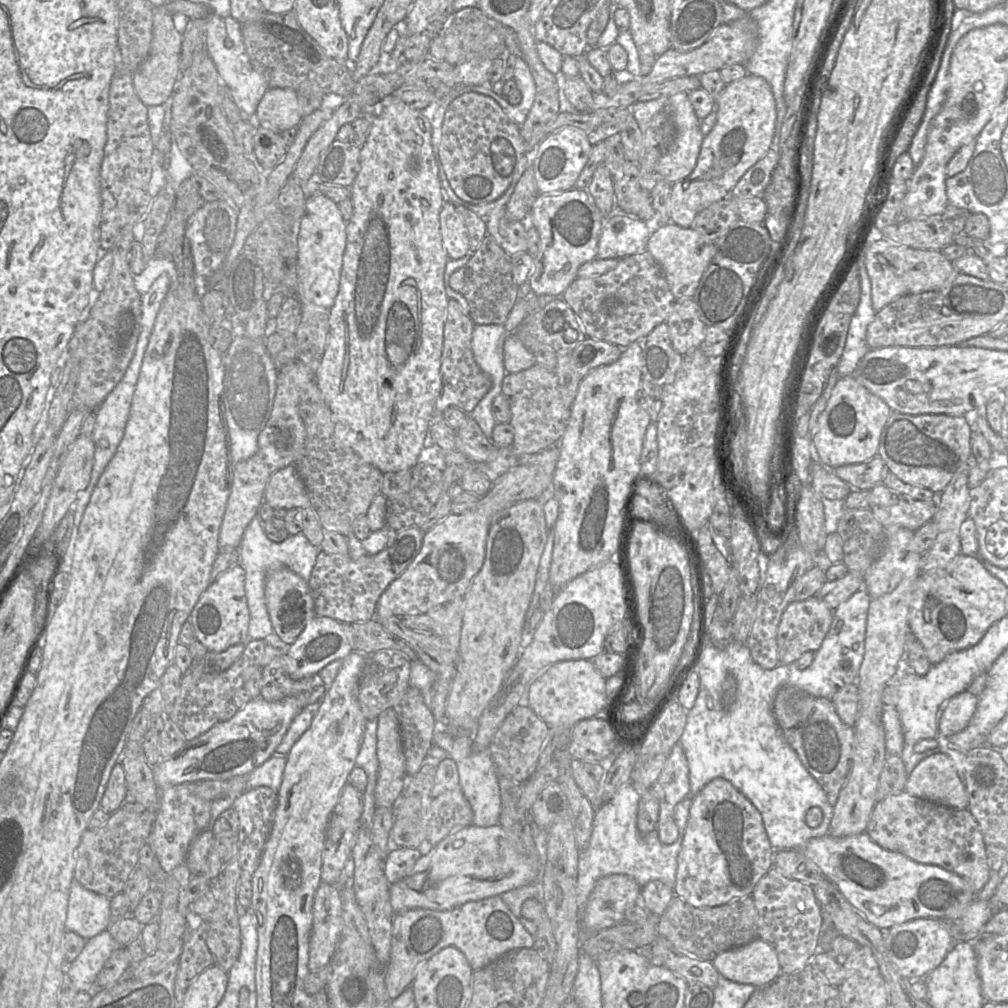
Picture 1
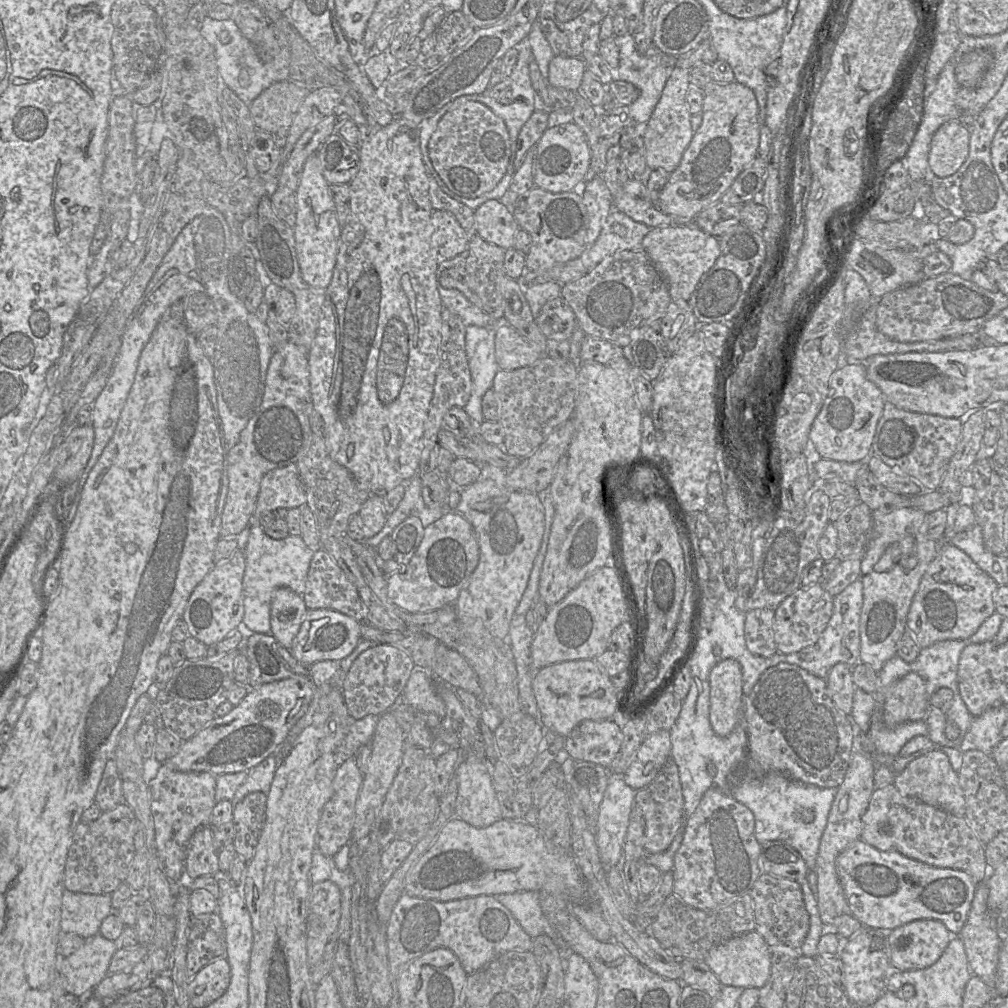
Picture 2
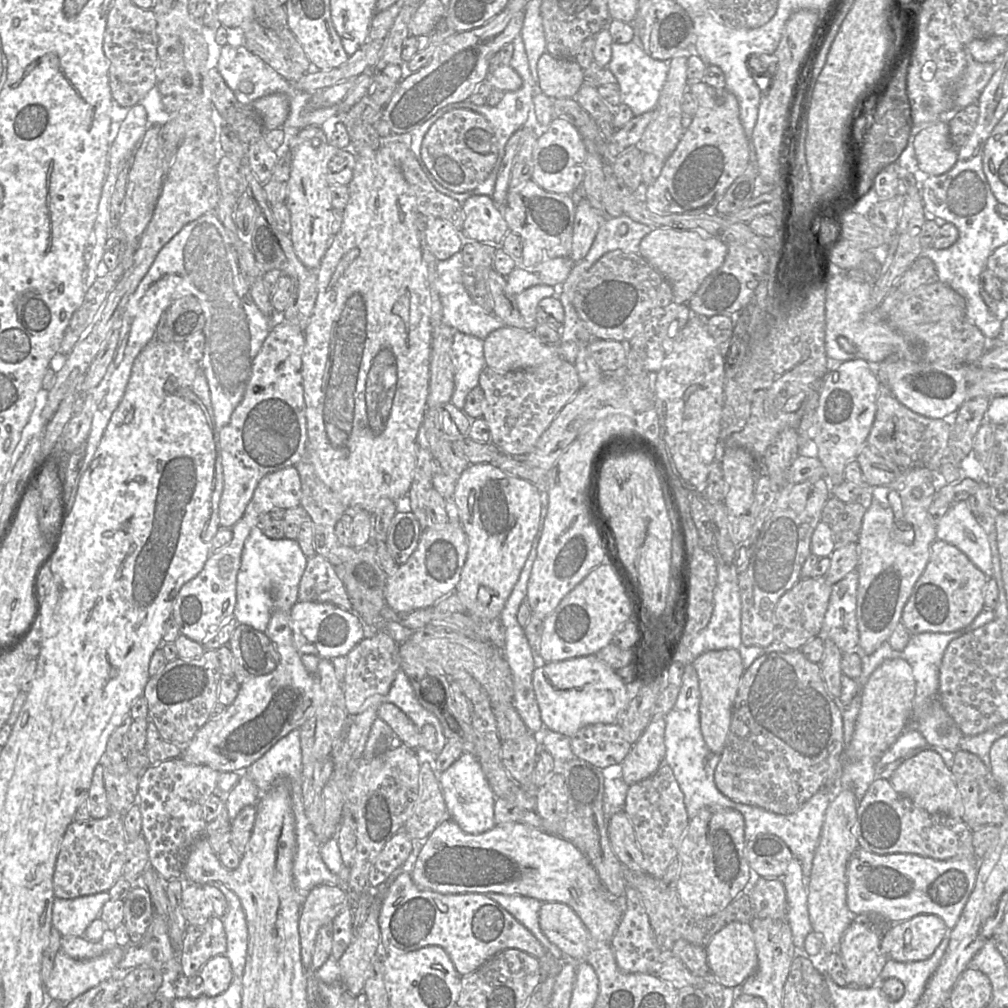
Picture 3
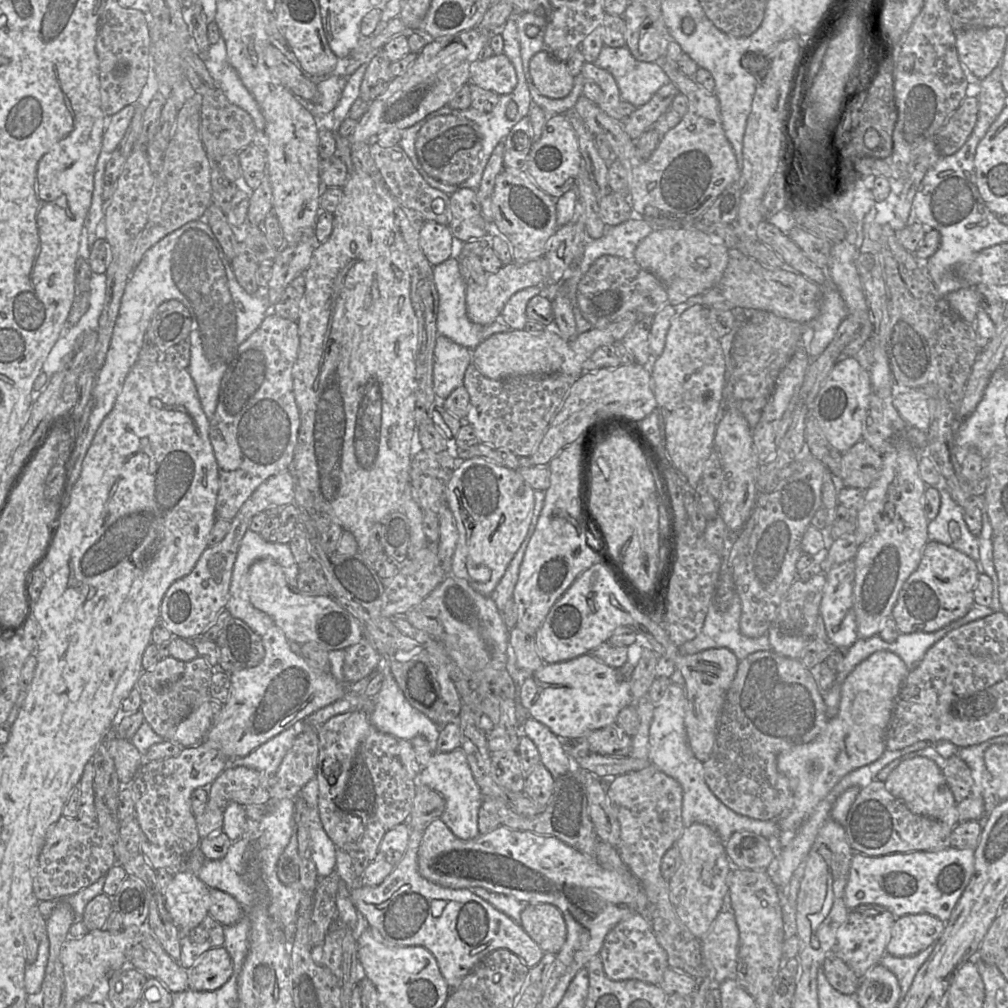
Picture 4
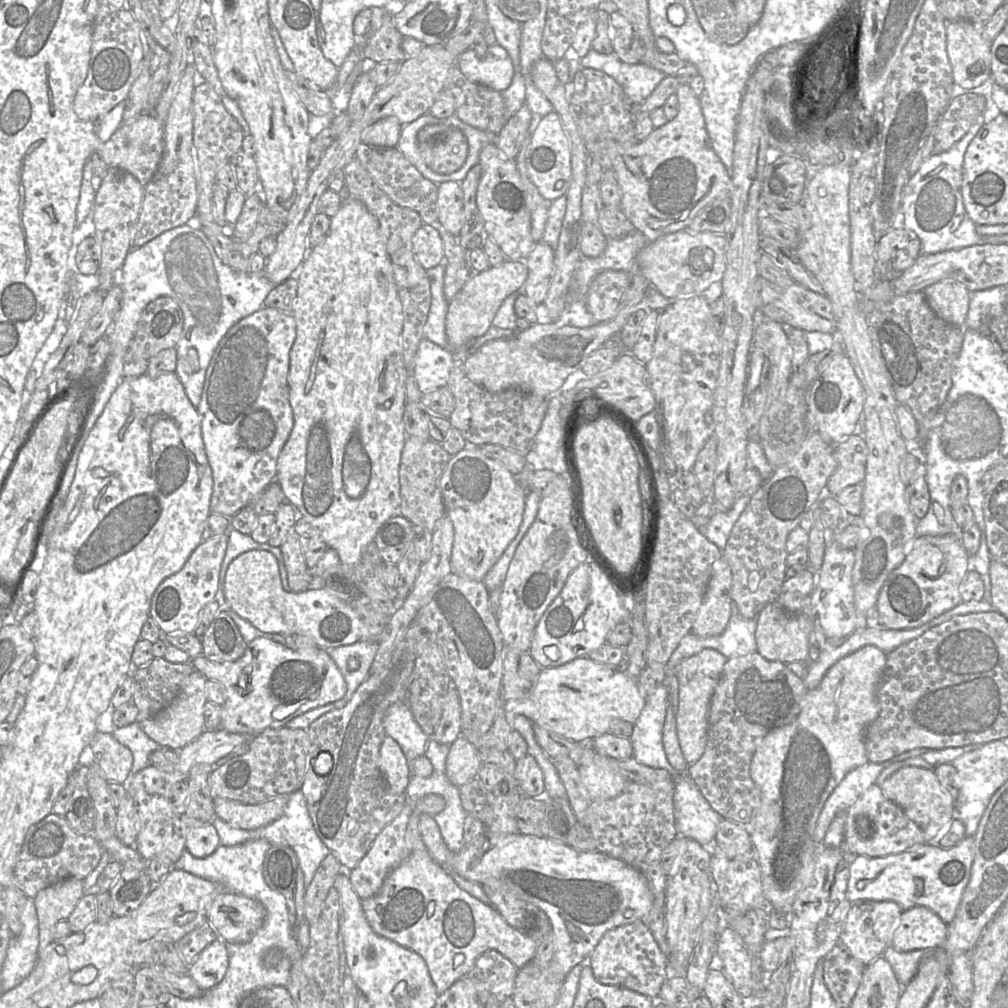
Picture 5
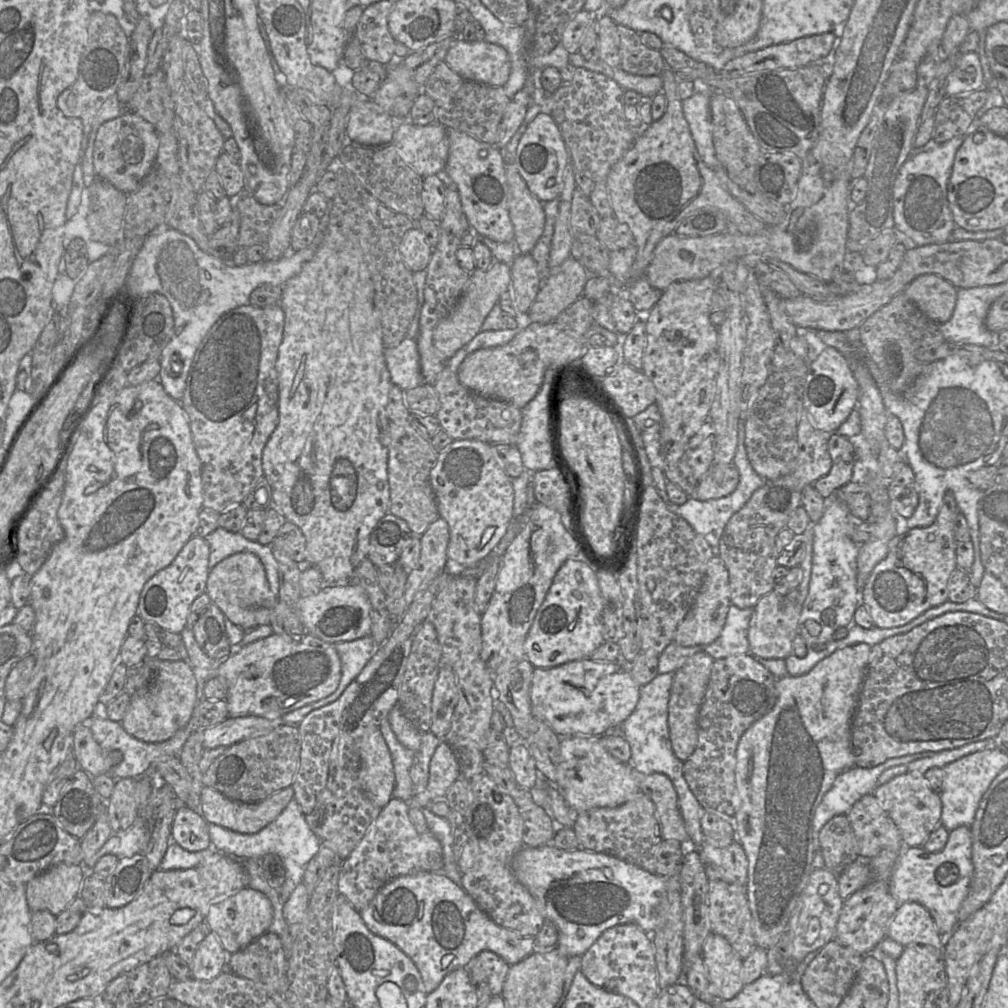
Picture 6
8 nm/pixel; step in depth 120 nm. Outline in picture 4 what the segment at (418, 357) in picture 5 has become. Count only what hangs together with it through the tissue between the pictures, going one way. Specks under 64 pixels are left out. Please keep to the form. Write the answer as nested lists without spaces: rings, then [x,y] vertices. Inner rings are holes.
[[[438,335],[433,365],[433,389],[437,399],[443,401],[454,389],[463,386],[465,371],[471,363],[472,350]]]

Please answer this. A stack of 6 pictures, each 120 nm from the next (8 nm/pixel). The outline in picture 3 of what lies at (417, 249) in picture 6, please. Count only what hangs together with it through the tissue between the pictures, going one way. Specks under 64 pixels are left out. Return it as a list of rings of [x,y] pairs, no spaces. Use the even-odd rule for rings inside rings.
[[[437,217],[426,218],[426,245],[438,261],[447,260],[461,251],[466,242],[461,231],[449,222]]]

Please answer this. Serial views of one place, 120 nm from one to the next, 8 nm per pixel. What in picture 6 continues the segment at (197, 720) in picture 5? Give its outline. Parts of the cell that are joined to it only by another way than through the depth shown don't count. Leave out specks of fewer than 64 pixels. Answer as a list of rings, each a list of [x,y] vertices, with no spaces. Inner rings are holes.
[[[146,657],[144,662],[154,672],[153,682],[148,689],[141,689],[130,696],[130,705],[120,723],[129,735],[140,741],[163,742],[183,729],[191,719],[198,703],[197,681],[190,665],[184,660],[164,661]]]

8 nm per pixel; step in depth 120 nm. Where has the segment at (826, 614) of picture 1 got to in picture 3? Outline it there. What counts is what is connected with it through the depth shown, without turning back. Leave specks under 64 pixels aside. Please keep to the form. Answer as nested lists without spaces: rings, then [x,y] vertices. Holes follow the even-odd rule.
[[[826,577],[801,578],[778,601],[774,610],[775,640],[792,650],[801,648],[822,631],[824,617],[828,608],[832,585]]]

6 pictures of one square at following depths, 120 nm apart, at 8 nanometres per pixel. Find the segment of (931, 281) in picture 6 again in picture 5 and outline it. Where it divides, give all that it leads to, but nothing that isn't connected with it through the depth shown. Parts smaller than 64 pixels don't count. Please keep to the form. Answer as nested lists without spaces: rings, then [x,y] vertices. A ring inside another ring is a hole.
[[[941,280],[927,286],[923,294],[938,317],[945,322],[963,326],[970,302],[970,291],[955,280]]]

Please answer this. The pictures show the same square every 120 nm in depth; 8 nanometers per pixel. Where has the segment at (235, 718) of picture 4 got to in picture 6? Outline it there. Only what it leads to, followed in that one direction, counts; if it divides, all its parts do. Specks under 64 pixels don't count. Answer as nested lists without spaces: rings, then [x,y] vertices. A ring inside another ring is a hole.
[[[273,633],[246,646],[234,648],[234,651],[219,663],[216,676],[223,679],[228,688],[226,701],[229,717],[259,716],[274,720],[334,693],[340,683],[341,670],[341,659],[334,644],[309,633],[305,634],[301,641]]]

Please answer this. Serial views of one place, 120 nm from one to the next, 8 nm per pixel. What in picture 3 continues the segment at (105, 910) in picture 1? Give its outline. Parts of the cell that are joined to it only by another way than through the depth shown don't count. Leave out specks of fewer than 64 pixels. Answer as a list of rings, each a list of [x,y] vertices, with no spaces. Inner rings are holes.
[[[108,891],[74,899],[56,898],[52,908],[52,925],[62,936],[84,936],[90,923],[99,918],[104,904],[111,899]]]

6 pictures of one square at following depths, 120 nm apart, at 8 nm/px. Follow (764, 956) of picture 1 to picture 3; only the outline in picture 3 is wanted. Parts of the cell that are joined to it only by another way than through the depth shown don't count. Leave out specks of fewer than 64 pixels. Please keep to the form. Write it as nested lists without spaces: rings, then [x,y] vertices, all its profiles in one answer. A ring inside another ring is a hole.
[[[731,922],[718,931],[706,946],[707,963],[719,983],[736,987],[757,969],[758,957],[749,923]]]

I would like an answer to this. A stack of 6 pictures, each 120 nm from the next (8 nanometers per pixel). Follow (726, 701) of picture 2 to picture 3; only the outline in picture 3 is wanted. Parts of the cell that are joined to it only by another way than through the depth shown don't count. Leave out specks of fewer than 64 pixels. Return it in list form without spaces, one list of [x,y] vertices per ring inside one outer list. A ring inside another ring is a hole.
[[[736,649],[713,650],[701,654],[692,664],[699,680],[701,733],[709,750],[720,754],[725,746],[731,724],[733,705],[745,671],[742,657]]]

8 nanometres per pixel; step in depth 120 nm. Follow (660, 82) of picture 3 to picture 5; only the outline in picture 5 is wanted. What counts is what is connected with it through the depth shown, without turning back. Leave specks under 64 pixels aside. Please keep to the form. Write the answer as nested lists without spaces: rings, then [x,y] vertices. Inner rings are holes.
[[[591,49],[580,58],[580,65],[605,72],[622,87],[627,97],[639,103],[642,103],[666,76],[660,70],[645,64],[625,63],[614,51],[601,54]]]

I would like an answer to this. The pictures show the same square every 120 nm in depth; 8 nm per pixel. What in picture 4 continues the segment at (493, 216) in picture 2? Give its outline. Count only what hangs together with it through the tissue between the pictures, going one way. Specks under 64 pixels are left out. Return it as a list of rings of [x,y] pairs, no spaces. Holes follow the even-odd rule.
[[[461,188],[450,196],[451,221],[448,225],[453,237],[460,241],[471,238],[490,238],[494,224],[486,223],[476,191]]]

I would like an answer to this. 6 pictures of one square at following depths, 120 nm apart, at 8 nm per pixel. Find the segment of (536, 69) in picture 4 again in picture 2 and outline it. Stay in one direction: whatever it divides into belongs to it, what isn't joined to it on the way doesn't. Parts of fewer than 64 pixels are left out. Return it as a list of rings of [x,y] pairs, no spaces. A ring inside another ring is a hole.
[[[554,56],[549,63],[547,82],[555,87],[577,92],[582,83],[585,61],[582,58]]]

